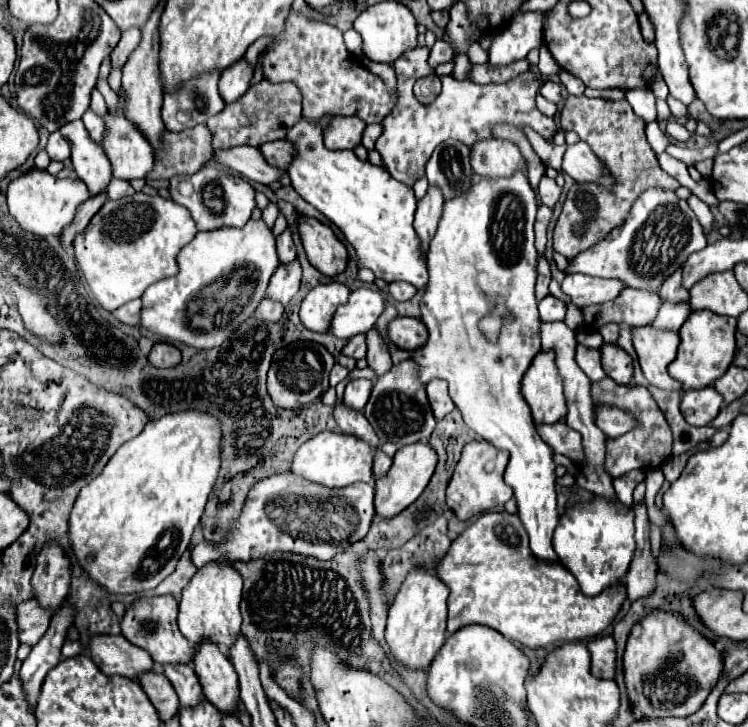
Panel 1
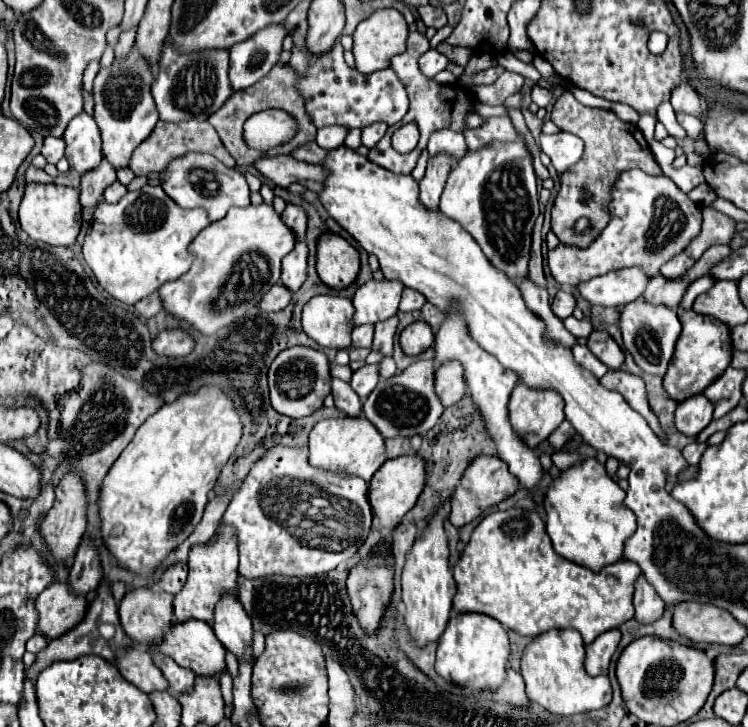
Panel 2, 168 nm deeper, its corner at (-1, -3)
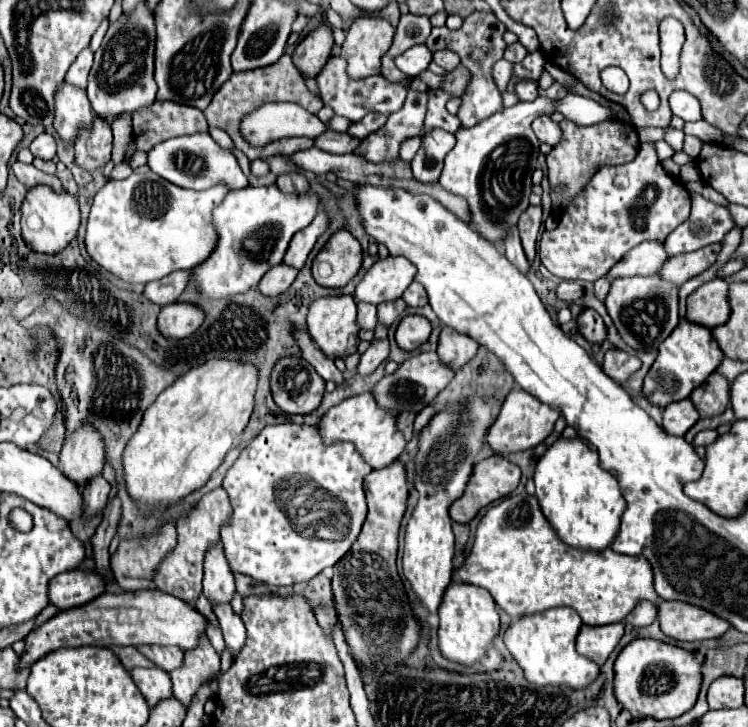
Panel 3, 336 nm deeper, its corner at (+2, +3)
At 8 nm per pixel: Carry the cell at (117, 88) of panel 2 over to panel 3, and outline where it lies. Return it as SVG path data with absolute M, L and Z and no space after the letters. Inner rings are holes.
M140 1L130 15L120 15L106 31L100 49L94 53L94 65L88 75L88 99L92 109L106 121L114 121L122 113L134 113L140 107L152 105L156 99L154 81L154 47L156 27L154 15L146 1Z

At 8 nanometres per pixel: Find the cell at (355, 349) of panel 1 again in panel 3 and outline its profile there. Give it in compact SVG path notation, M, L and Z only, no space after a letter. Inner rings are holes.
M360 301L358 303L358 323L362 329L374 329L376 327L376 305Z

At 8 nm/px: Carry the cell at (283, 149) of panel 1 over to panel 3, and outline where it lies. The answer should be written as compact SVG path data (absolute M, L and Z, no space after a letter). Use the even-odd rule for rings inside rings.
M326 129L326 133L314 139L314 145L328 153L352 153L360 145L360 139L348 133L336 133L332 129Z

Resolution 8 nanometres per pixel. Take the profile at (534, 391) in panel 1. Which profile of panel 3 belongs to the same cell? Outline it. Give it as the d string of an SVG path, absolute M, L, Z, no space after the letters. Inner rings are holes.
M512 389L500 409L496 423L490 427L486 441L500 455L526 451L526 449L536 447L538 443L542 443L554 431L554 423L558 417L560 417L560 411L552 409L550 405L540 403L536 397L532 397L524 389Z

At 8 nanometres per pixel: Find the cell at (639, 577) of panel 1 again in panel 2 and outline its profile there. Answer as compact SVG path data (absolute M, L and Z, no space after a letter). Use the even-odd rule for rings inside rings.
M643 573L635 581L633 605L635 605L635 619L639 623L653 623L665 609L663 599L659 599L659 595L653 589L653 585L645 579Z

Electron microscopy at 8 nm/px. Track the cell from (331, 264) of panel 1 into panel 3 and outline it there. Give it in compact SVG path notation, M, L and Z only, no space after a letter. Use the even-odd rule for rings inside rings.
M336 231L324 249L316 255L312 263L312 275L318 285L328 289L342 289L362 267L362 247L346 231ZM320 265L328 265L330 273L322 275Z

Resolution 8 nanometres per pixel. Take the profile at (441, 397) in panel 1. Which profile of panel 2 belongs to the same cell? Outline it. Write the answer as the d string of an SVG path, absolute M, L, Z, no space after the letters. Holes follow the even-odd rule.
M445 363L435 371L435 393L443 407L451 407L465 397L463 367L459 363Z

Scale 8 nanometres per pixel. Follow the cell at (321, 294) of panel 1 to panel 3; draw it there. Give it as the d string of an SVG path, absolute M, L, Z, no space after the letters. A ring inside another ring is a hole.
M352 295L322 297L310 305L308 333L328 359L336 359L336 357L346 359L348 355L356 353L358 343L360 343L358 331L360 331L360 325L356 323L356 301L352 299Z

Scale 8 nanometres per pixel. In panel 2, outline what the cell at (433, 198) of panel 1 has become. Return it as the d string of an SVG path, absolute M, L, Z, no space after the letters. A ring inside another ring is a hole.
M439 155L435 159L429 159L427 173L419 183L419 187L421 187L419 201L429 211L435 211L439 207L439 197L443 193L443 187L447 183L447 175L451 171L449 161L451 159L447 159L447 155Z

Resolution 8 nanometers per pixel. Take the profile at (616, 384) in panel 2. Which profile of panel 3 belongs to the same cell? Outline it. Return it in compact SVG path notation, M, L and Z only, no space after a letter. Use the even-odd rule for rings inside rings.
M608 349L606 351L606 355L604 355L604 365L602 365L602 369L604 369L604 373L608 375L608 377L612 377L614 381L618 381L618 383L622 383L622 381L626 381L636 369L640 369L640 359L636 357L636 355L630 355L630 353L626 353L626 351L622 351L622 349Z

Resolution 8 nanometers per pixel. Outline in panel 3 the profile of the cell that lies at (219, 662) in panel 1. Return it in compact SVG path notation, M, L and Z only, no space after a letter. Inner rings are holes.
M140 589L138 593L106 591L94 601L78 607L64 609L44 625L34 627L24 643L26 649L20 655L18 669L34 665L44 655L60 647L110 647L110 645L176 645L182 651L194 649L200 635L206 631L206 617L200 615L190 603L170 597L160 589Z

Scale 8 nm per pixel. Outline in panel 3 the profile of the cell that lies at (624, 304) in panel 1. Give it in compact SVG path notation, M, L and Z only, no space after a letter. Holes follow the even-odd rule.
M720 243L716 245L706 245L704 249L698 249L694 253L684 253L670 257L664 267L658 271L666 281L672 281L674 285L684 285L688 279L700 275L706 271L718 257L720 253Z

